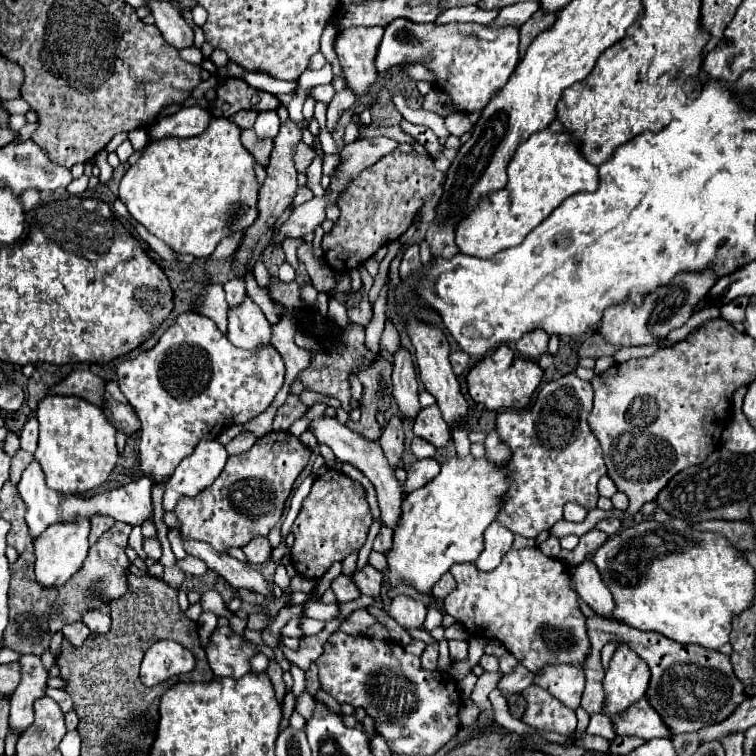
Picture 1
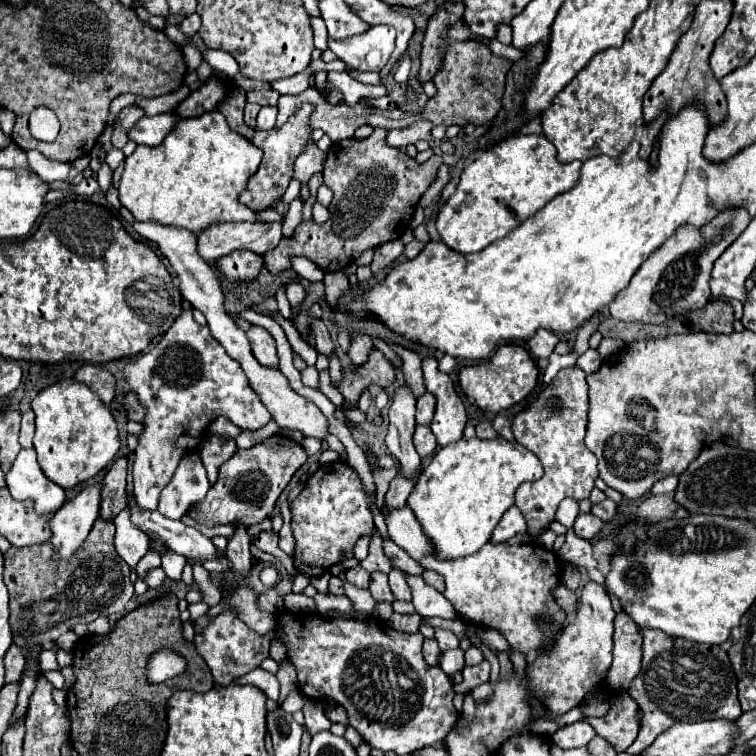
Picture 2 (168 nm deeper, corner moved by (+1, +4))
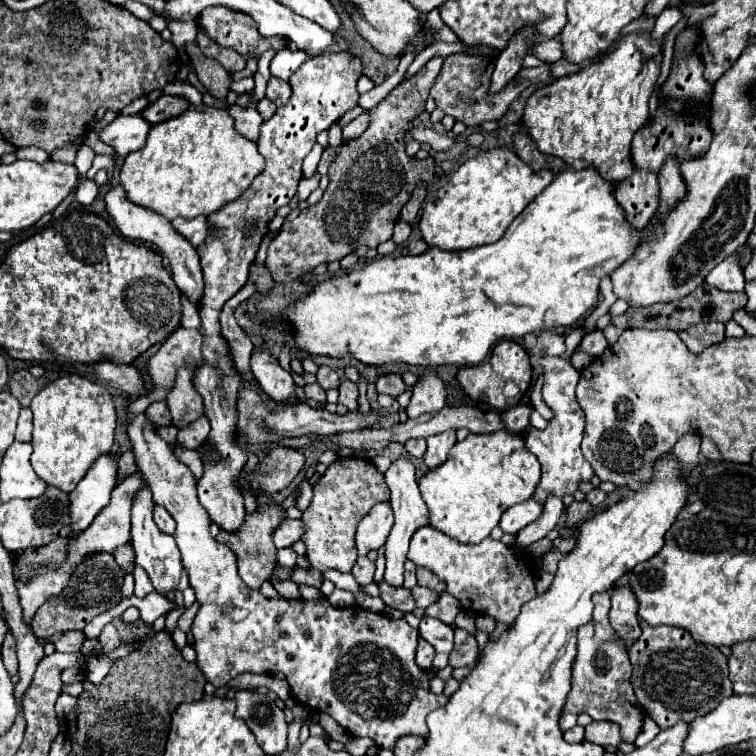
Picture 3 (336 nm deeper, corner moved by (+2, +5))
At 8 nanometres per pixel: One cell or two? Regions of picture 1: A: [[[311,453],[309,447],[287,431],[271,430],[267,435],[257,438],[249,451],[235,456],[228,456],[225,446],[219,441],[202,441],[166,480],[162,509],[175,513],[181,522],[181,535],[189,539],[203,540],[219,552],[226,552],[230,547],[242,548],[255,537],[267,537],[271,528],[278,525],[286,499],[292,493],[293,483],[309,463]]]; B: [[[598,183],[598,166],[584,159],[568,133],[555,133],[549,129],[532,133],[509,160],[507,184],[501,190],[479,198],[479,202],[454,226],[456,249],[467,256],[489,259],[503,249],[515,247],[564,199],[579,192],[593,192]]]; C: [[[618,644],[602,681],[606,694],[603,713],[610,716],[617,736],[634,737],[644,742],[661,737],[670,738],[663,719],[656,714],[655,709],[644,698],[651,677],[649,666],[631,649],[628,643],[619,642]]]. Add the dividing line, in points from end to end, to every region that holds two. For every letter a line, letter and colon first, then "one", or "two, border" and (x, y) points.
A: two, border (228, 456), (218, 477), (206, 489), (194, 497), (185, 497), (174, 508), (174, 511)
B: one
C: two, border (643, 698), (639, 698), (623, 710), (610, 716)

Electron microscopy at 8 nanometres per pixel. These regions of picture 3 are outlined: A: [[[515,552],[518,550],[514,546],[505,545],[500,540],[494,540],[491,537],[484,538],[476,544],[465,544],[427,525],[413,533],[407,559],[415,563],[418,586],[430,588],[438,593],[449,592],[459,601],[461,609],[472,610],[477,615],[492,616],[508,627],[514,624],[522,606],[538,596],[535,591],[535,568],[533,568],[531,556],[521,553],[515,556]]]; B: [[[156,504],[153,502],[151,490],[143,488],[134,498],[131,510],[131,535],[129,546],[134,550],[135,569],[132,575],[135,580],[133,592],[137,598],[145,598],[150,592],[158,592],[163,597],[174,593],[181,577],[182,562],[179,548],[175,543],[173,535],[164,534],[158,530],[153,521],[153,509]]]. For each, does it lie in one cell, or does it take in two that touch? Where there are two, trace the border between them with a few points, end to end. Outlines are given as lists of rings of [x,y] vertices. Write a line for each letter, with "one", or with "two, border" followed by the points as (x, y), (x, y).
A: two, border (416, 567), (421, 566), (430, 569), (445, 582), (446, 590)
B: two, border (135, 565), (138, 565), (144, 571), (154, 590)

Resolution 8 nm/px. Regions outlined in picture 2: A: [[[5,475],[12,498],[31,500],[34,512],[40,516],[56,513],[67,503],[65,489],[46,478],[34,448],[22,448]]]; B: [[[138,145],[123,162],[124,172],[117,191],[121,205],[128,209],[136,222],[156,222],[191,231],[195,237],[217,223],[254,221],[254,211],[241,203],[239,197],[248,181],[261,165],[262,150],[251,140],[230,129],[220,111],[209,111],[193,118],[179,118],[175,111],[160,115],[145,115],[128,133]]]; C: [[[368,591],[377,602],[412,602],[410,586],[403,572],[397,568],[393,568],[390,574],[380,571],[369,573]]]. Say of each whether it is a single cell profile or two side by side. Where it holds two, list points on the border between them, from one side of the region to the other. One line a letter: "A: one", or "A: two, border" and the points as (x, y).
A: one
B: two, border (181, 118), (159, 144), (154, 146), (148, 144), (138, 145)
C: two, border (388, 574), (389, 589), (395, 601)

